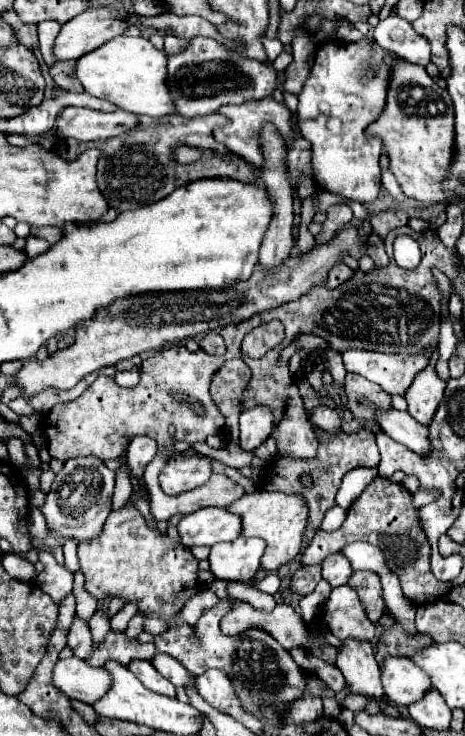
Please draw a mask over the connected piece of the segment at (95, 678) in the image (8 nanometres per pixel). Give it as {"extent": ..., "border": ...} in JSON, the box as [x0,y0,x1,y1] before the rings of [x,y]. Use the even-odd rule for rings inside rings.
{"extent":[53,656,111,704],"border":[[[71,656],[55,664],[53,682],[67,698],[93,704],[107,692],[111,678],[105,668],[91,668],[85,660]]]}

